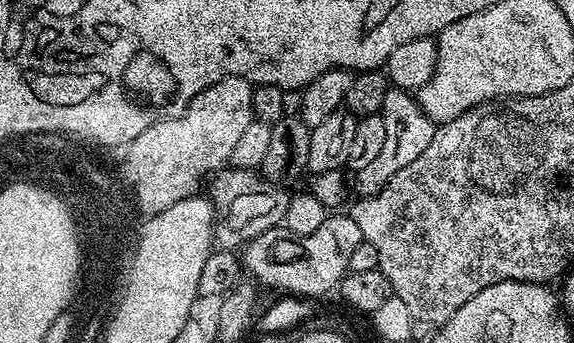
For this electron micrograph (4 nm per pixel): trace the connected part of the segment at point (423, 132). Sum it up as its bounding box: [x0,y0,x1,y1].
[355,85,435,197]

